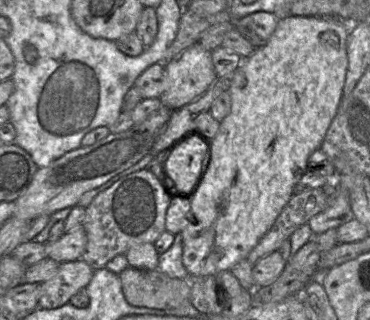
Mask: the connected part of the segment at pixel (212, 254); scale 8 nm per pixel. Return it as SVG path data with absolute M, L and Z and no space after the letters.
M289 16L278 21L278 24L262 47L255 48L247 58L243 58L240 66L229 77L229 94L231 97L231 110L220 122L219 130L212 139L212 155L209 169L205 178L191 201L191 209L188 212L181 234L183 237L183 264L190 276L217 275L221 271L231 268L242 259L246 259L251 250L260 239L269 231L284 206L293 195L294 187L307 171L307 160L322 144L325 134L334 118L340 101L348 66L346 40L349 34L349 26L340 18L320 18L313 16Z

